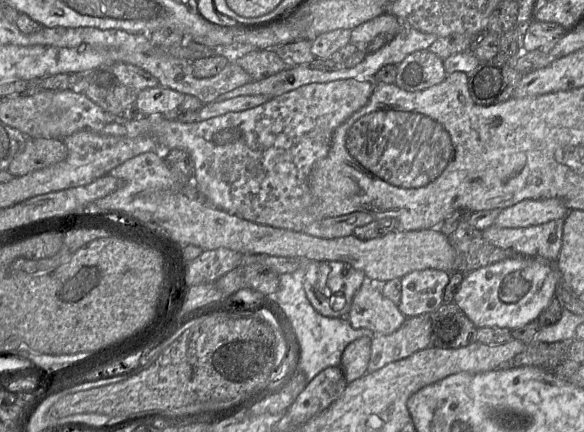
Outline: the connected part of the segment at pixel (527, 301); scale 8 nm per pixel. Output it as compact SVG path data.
M515 255L467 273L454 301L477 328L514 330L536 321L555 297L559 272L554 262Z

